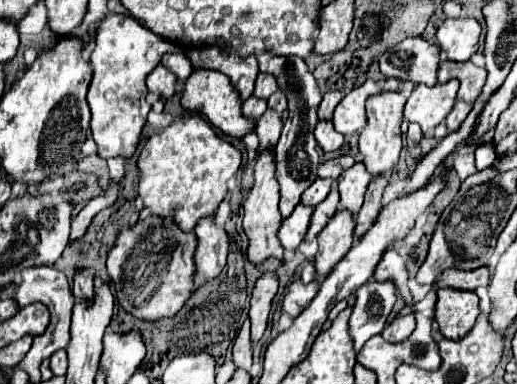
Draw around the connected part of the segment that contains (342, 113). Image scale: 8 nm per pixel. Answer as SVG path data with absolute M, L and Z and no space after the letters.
M371 79L365 81L361 87L353 89L351 93L347 93L333 113L335 129L343 135L353 135L355 131L361 131L367 123L365 101L369 99L369 95L377 93L381 93L381 87Z

